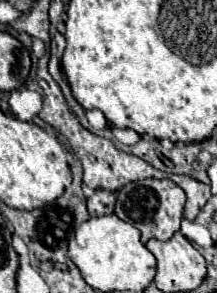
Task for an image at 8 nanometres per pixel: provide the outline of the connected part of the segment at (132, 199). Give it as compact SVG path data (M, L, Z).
M142 179L142 181L132 181L118 191L114 213L122 221L140 229L144 243L152 237L160 239L160 241L168 241L176 231L180 231L180 221L184 217L184 203L186 203L186 193L174 181L170 181L170 179Z

